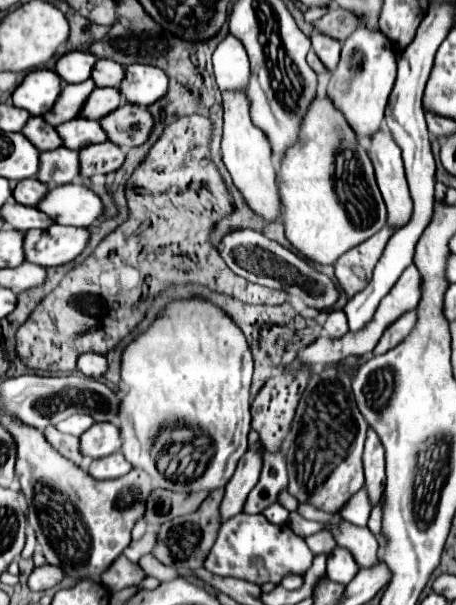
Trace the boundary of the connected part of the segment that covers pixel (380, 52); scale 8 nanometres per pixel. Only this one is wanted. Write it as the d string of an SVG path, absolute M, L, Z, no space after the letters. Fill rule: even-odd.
M356 29L342 47L342 57L328 83L328 97L346 115L350 127L358 135L360 143L368 143L370 135L380 129L384 119L384 107L392 85L396 81L396 53L386 35L378 35L366 29Z

